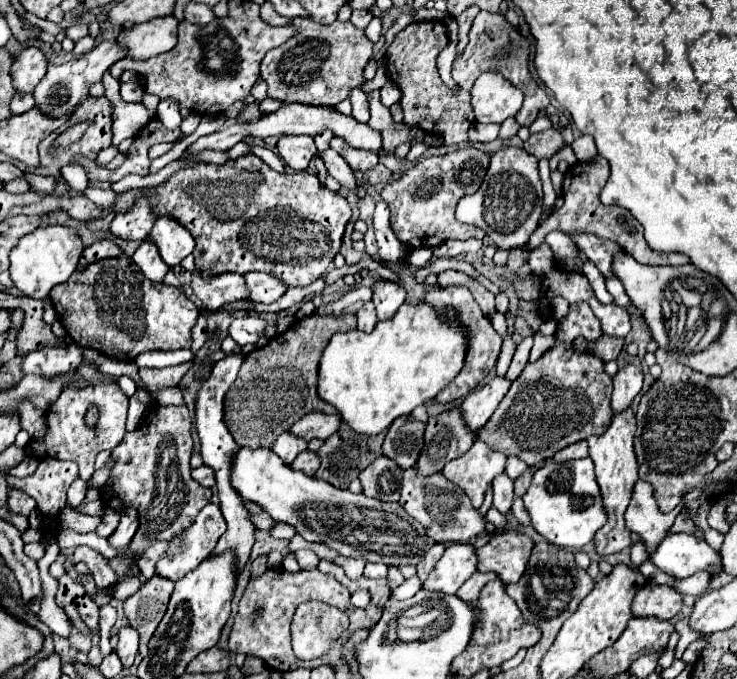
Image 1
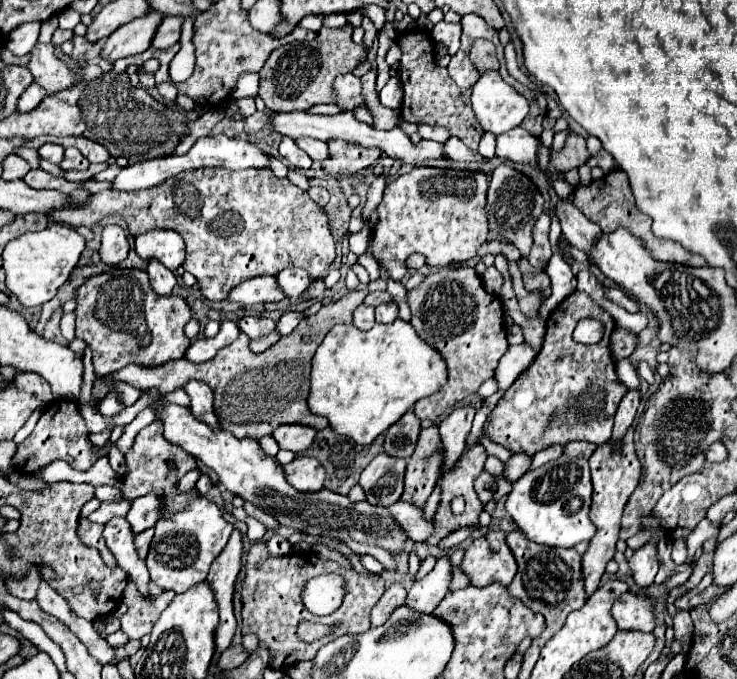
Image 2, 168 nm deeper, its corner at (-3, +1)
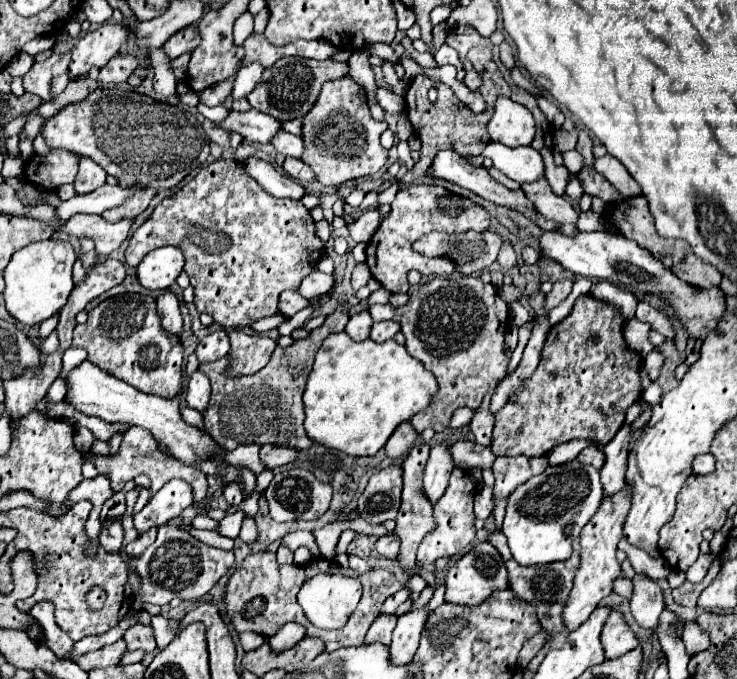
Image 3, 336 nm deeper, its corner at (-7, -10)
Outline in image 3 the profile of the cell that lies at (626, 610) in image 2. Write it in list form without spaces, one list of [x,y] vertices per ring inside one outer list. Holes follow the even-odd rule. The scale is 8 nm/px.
[[[614,610],[608,616],[608,620],[604,624],[602,644],[604,644],[606,658],[618,658],[618,656],[622,656],[628,650],[634,650],[638,646],[638,638],[630,630],[630,626],[626,624],[626,620],[624,620],[620,610]]]

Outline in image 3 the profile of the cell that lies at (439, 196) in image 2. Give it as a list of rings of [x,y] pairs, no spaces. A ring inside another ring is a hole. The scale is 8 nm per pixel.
[[[408,186],[400,188],[390,214],[382,220],[378,230],[368,242],[366,248],[366,264],[372,276],[392,294],[406,292],[408,280],[406,274],[410,270],[418,270],[422,276],[448,276],[456,272],[456,264],[448,258],[428,258],[412,248],[412,244],[428,234],[428,232],[446,232],[446,234],[460,234],[460,232],[486,232],[490,230],[490,212],[480,204],[472,202],[470,198],[458,194],[446,194],[446,190],[438,186]]]

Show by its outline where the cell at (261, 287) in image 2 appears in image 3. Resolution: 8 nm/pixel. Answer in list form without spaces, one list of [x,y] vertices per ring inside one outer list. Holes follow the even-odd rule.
[[[288,290],[288,292],[282,292],[280,294],[280,304],[278,304],[278,310],[286,316],[294,316],[298,310],[306,308],[310,302],[316,302],[316,300],[306,300],[302,298],[296,290]]]

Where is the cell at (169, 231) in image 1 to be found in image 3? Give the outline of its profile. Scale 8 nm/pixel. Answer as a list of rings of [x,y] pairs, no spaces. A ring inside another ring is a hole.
[[[164,246],[150,252],[138,264],[138,280],[148,290],[170,288],[184,268],[184,256],[180,248]]]

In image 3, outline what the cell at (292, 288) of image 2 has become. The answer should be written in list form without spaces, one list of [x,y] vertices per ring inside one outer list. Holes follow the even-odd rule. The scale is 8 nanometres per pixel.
[[[312,272],[310,276],[306,276],[298,288],[298,292],[306,298],[306,300],[312,300],[320,294],[326,294],[332,290],[332,284],[334,284],[334,276],[332,274],[324,274],[324,272]]]

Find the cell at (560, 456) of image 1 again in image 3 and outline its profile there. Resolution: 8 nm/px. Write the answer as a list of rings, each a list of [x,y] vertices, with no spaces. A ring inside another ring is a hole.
[[[588,446],[588,448],[584,448],[584,452],[580,452],[580,456],[576,460],[580,460],[582,464],[590,464],[590,466],[600,470],[602,464],[604,464],[604,452],[600,448]]]

